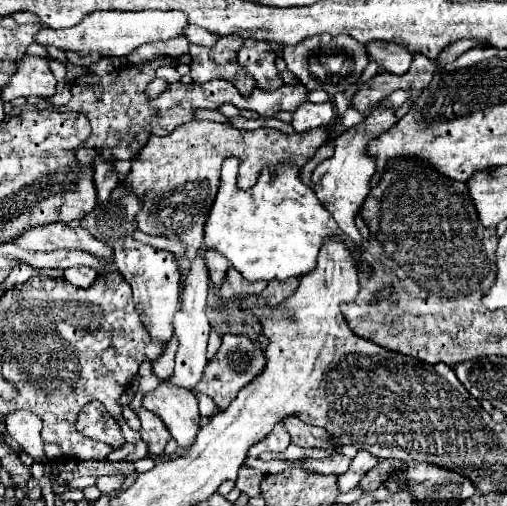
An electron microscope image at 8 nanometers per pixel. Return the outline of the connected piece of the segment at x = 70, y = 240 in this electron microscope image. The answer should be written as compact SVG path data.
M41 226L41 230L27 230L17 238L17 246L25 250L83 250L99 258L101 262L113 262L113 248L105 242L99 242L85 228L69 228L69 226Z

